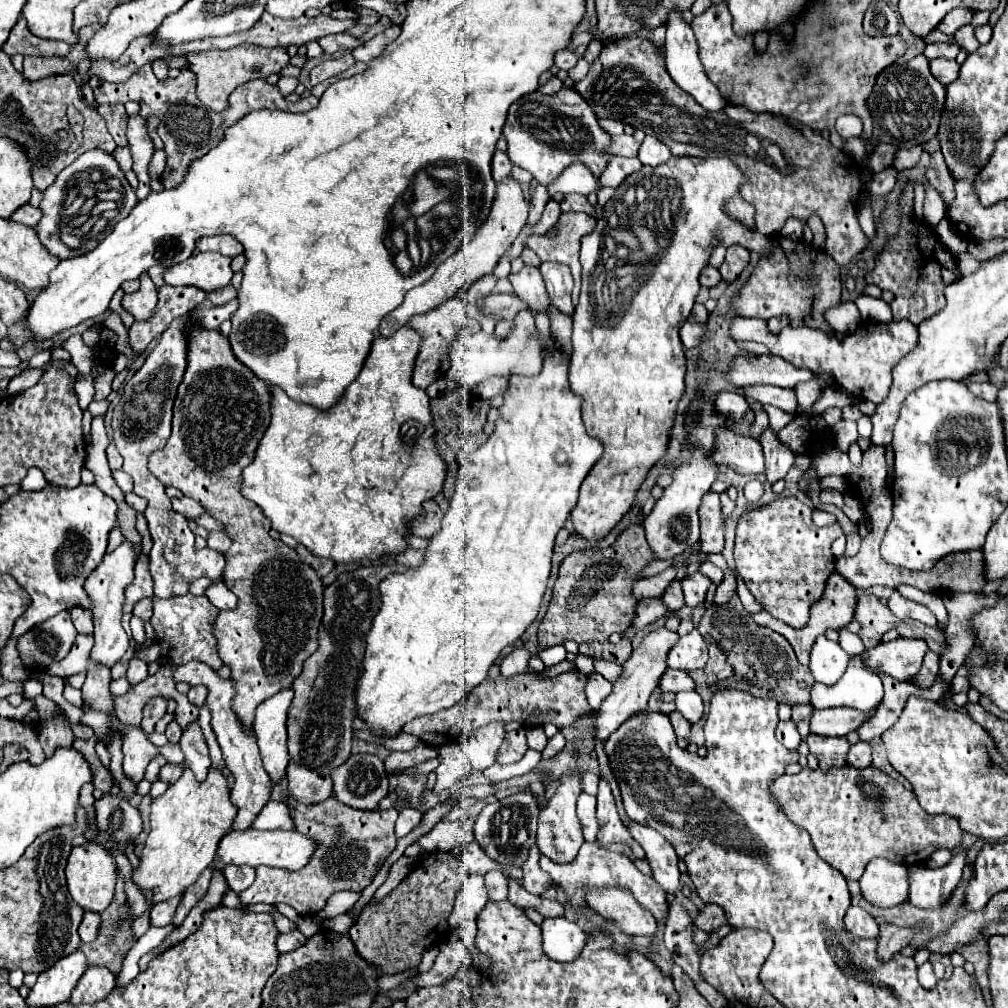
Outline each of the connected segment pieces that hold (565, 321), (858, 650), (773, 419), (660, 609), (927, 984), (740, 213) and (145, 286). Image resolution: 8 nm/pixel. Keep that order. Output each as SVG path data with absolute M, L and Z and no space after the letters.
M554 306L548 308L548 316L550 316L550 324L552 324L552 334L554 334L554 338L558 338L558 346L562 346L562 350L566 350L566 354L568 354L570 336L572 336L572 318Z
M840 630L840 644L850 656L860 656L864 652L864 644L858 638L858 634L852 634L850 630Z
M764 406L764 410L766 410L768 416L770 416L770 426L774 426L774 430L778 430L778 432L780 432L790 420L794 420L794 416L790 416L790 414L774 408L774 406Z
M648 598L648 600L640 600L638 604L638 614L634 618L634 626L638 630L642 630L644 626L656 622L658 618L662 618L666 614L666 606L662 604L660 598Z
M928 961L918 966L918 980L920 980L920 984L922 984L926 990L930 990L930 988L934 988L934 986L938 984L938 978L936 978L936 974L934 974L931 962Z
M738 196L738 198L734 198L734 202L730 202L730 206L724 206L726 208L726 212L732 216L732 218L736 218L736 220L740 220L744 226L748 226L748 228L754 228L754 206L752 204L748 204L742 196Z
M142 274L140 278L140 290L134 294L124 296L122 306L136 318L136 320L148 320L156 308L158 308L158 290L148 274Z

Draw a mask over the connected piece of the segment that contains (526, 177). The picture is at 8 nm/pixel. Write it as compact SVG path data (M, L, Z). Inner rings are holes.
M513 165L512 167L511 176L521 184L525 197L529 199L529 186L533 176L528 171L521 169L516 165Z

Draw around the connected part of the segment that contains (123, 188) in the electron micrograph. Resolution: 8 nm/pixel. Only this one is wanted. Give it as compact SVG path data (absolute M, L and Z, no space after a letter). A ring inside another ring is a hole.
M88 150L64 168L54 184L44 190L44 198L40 202L44 214L36 226L36 232L50 254L56 254L62 260L82 256L94 250L94 246L110 234L116 222L126 218L136 202L138 196L116 158L104 150Z

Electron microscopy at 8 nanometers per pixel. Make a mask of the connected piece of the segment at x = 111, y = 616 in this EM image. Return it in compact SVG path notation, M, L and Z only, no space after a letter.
M124 538L122 546L118 546L114 552L108 552L104 556L104 562L90 574L86 580L86 590L90 590L90 598L94 598L94 648L90 652L90 660L104 664L112 668L128 650L128 636L122 628L122 608L124 608L124 590L134 580L134 566L140 550L134 548L134 544Z

